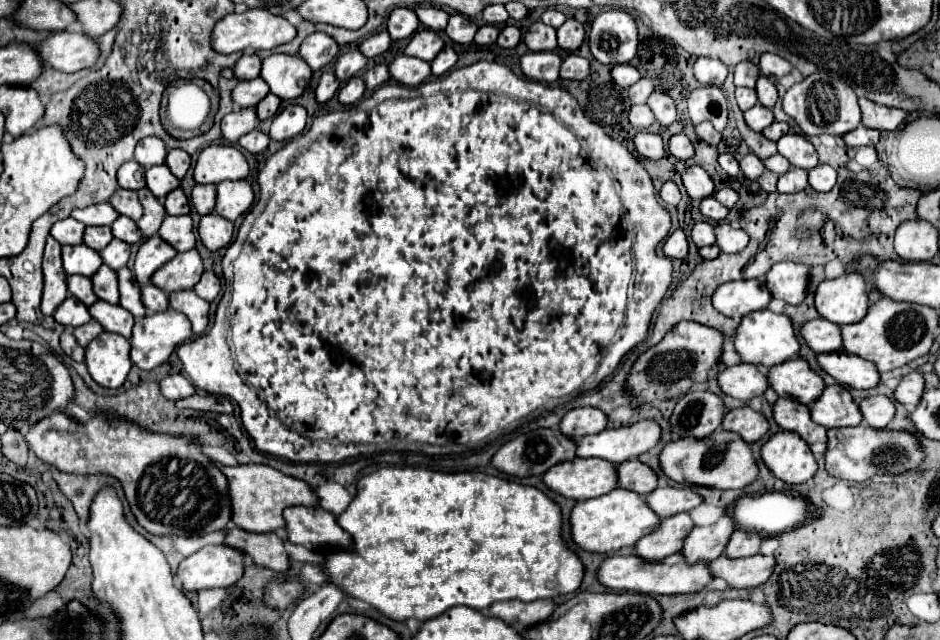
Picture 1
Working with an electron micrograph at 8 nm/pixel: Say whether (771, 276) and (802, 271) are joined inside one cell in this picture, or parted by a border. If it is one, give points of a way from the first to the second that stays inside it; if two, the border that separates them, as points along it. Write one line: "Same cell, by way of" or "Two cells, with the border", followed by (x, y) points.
Same cell, by way of (786, 271)

